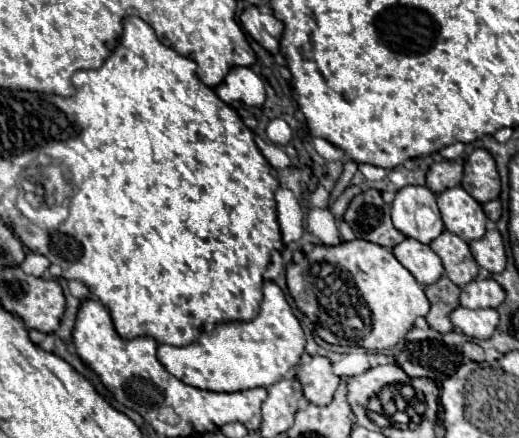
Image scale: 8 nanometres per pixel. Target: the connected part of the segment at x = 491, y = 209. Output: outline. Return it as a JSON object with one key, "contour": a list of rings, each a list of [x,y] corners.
{"contour":[[[497,200],[485,202],[485,204],[483,204],[483,210],[485,210],[485,214],[487,214],[487,218],[489,218],[491,222],[497,222],[497,220],[501,218],[501,204],[499,204]]]}

